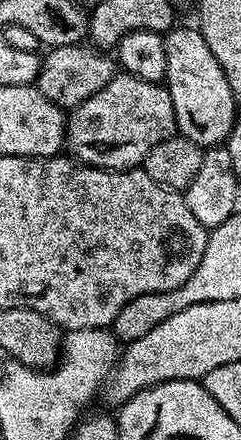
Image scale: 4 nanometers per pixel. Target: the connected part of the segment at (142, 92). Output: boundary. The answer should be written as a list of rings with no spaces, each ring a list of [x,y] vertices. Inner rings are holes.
[[[121,72],[98,91],[98,95],[90,95],[86,103],[71,110],[66,117],[66,149],[79,164],[90,165],[93,169],[123,171],[143,166],[146,155],[155,145],[173,136],[176,129],[174,119],[174,103],[170,103],[170,95],[163,84],[138,79],[130,74]]]

